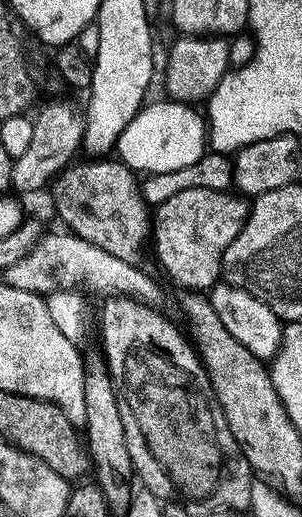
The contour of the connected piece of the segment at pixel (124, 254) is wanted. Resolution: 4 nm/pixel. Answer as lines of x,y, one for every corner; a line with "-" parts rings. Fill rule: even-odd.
92,160
88,164
89,166
80,166
81,164
69,166
51,187
50,193
56,197
56,210
60,213
61,220
68,225
65,227
72,234
104,249
118,260
133,264
139,263
144,245
147,242
149,245
150,235
154,230
154,218
150,212
148,215
150,206
144,200
142,186
137,175
119,160

